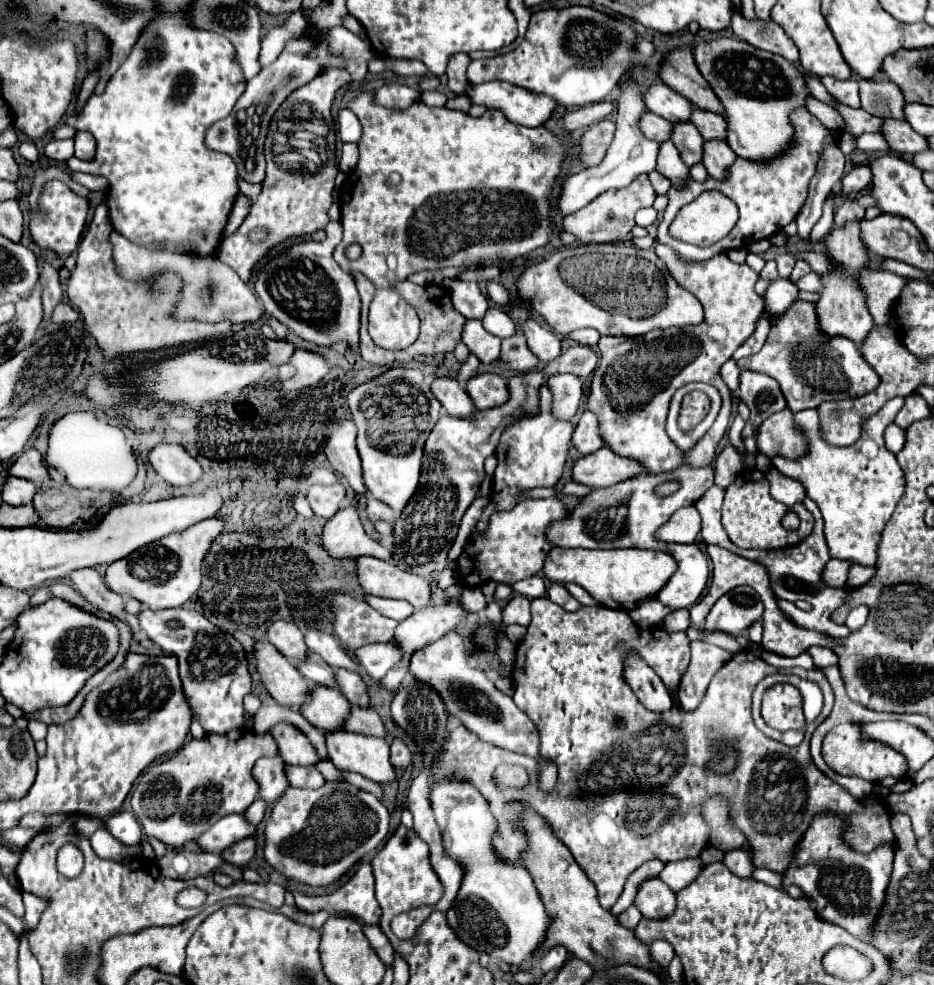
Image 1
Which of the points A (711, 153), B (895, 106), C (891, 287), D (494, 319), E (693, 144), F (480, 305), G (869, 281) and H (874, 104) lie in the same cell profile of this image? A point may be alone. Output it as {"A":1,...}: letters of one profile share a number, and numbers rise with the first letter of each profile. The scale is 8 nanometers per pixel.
{"A":1,"B":2,"C":3,"D":4,"E":5,"F":6,"G":3,"H":2}

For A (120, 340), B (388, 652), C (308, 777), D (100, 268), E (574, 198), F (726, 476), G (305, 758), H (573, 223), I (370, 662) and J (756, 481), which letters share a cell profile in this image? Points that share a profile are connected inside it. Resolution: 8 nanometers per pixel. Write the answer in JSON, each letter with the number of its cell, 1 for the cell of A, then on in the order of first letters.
{"A":1,"B":2,"C":3,"D":1,"E":4,"F":5,"G":6,"H":7,"I":2,"J":8}

